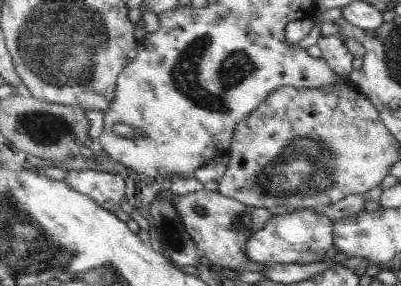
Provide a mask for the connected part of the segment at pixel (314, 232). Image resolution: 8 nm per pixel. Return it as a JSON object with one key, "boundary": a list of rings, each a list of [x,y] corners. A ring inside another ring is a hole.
{"boundary":[[[300,209],[300,211],[283,210],[282,215],[276,217],[264,226],[264,229],[254,232],[247,243],[247,256],[252,262],[264,263],[271,265],[273,263],[297,263],[304,265],[312,262],[320,262],[321,259],[328,253],[328,250],[333,246],[333,225],[328,217],[323,217],[313,209]]]}

